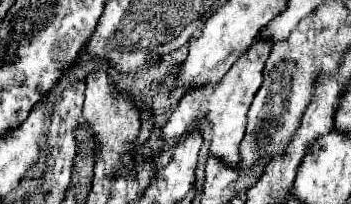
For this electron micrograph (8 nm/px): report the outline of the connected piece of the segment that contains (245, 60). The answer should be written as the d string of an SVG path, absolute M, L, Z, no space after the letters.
M254 43L232 65L232 69L224 75L224 79L218 85L206 85L206 87L198 87L198 89L186 93L160 133L162 145L166 145L170 139L178 139L178 137L186 135L196 123L200 123L204 119L212 127L210 155L218 155L218 159L222 159L228 167L236 167L238 159L240 159L238 143L242 141L244 129L246 129L246 113L250 109L250 103L252 103L256 91L262 85L262 69L270 55L270 47L272 47L270 43Z

